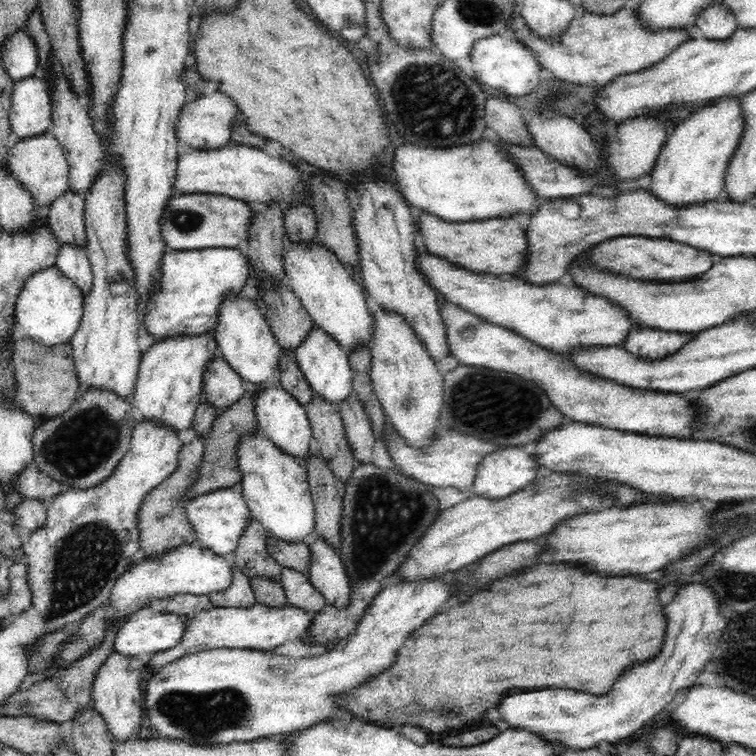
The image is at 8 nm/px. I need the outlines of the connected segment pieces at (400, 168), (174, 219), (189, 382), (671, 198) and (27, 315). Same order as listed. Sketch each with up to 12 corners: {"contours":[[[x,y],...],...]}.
{"contours":[[[499,142],[400,146],[404,199],[453,222],[534,212]],[[172,196],[160,219],[168,250],[236,248],[249,203]],[[214,330],[155,342],[131,403],[176,433],[191,426]],[[718,98],[667,136],[648,190],[678,208],[723,198],[743,130]],[[56,265],[15,302],[15,340],[70,342],[85,295]]]}

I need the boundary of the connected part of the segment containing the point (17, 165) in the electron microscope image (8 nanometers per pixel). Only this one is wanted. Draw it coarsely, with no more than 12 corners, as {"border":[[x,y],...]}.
{"border":[[51,130],[20,139],[7,163],[36,206],[69,187],[69,165]]}

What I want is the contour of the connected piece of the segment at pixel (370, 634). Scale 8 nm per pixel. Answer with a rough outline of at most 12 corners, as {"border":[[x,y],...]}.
{"border":[[457,577],[388,583],[341,649],[220,648],[148,677],[160,737],[212,746],[331,718]]}

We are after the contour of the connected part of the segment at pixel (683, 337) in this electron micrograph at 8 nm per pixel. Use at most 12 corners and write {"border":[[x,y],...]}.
{"border":[[636,326],[623,346],[660,360],[690,342],[693,333]]}

